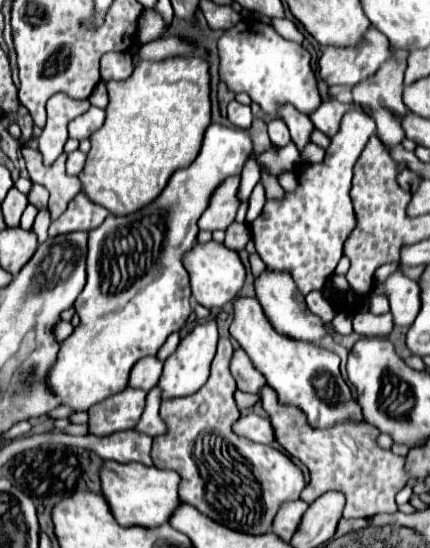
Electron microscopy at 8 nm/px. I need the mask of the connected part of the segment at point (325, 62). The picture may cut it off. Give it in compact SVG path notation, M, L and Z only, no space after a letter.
M370 27L364 39L352 49L324 49L320 57L320 79L326 81L326 85L354 87L378 73L388 59L392 59L388 39L380 31Z

